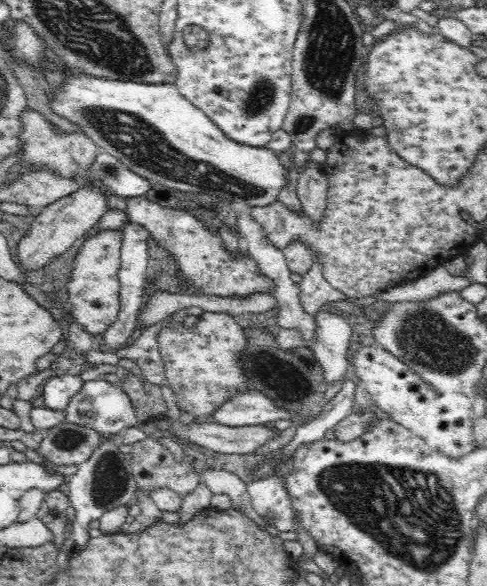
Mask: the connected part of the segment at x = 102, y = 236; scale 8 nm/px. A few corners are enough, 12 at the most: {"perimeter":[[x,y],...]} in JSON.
{"perimeter":[[121,230],[98,231],[75,256],[71,315],[103,336],[120,313]]}

